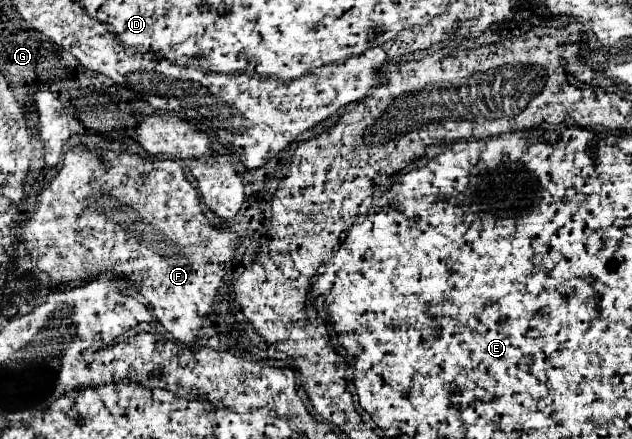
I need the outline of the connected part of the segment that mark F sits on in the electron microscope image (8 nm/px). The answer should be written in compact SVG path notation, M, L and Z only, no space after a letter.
M75 147L71 151L65 153L63 157L63 163L61 163L61 169L49 185L47 191L41 191L37 196L37 209L33 213L29 213L29 223L25 221L18 225L23 225L21 229L21 235L25 239L25 246L29 257L36 263L39 270L47 273L55 282L61 281L83 281L83 279L95 279L99 273L113 273L117 279L127 279L127 281L133 281L135 285L135 291L141 293L145 297L145 301L149 303L151 311L155 313L155 317L159 319L159 323L181 343L185 345L195 345L197 343L197 331L203 327L207 315L209 315L209 309L213 305L213 299L217 295L217 289L219 285L223 283L227 271L233 267L233 253L237 249L237 235L235 233L225 233L225 231L219 231L215 229L213 225L209 225L207 217L203 215L201 211L201 201L199 201L199 193L197 189L185 179L183 175L183 169L177 161L149 161L149 159L141 159L139 155L131 155L131 153L123 153L123 155L115 155L111 151L107 151L105 155L103 153L95 153L95 151L89 151L87 147Z

